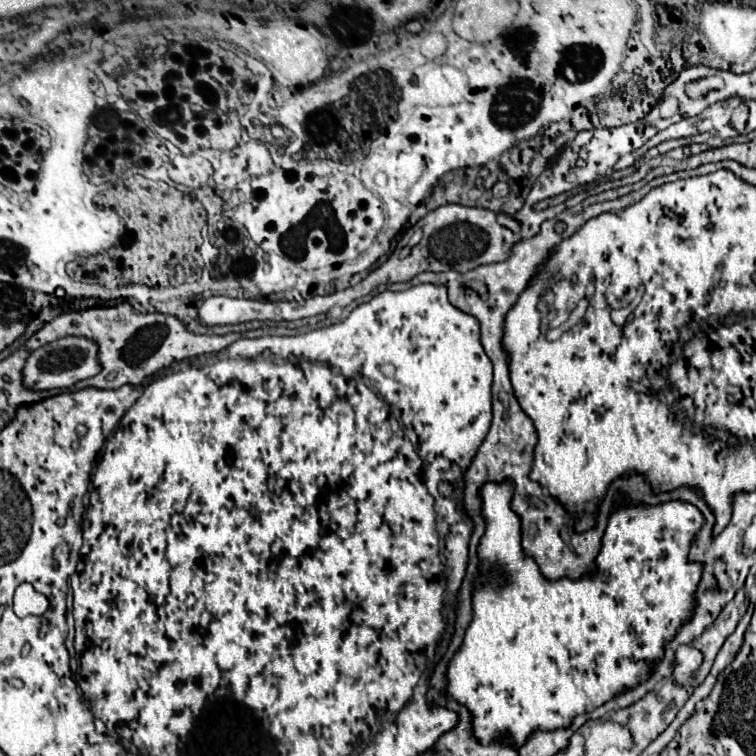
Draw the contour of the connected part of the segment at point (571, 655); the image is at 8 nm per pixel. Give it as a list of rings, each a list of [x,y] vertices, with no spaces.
[[[503,480],[503,482],[487,482],[481,484],[479,488],[479,496],[481,496],[481,516],[485,520],[485,534],[479,540],[477,546],[477,556],[481,558],[479,564],[479,582],[481,586],[475,590],[473,594],[473,620],[469,624],[469,630],[465,630],[463,636],[463,644],[459,646],[459,650],[453,654],[451,662],[447,664],[447,688],[445,694],[447,698],[467,706],[469,714],[471,714],[471,728],[473,728],[473,736],[479,744],[489,744],[493,740],[499,740],[503,744],[511,744],[513,748],[521,748],[529,736],[537,730],[559,730],[559,728],[569,728],[573,718],[585,712],[591,712],[595,708],[599,708],[601,704],[605,704],[607,700],[623,694],[627,688],[633,688],[635,684],[641,684],[643,680],[647,680],[647,676],[651,676],[655,662],[661,660],[663,656],[663,648],[667,642],[673,640],[673,636],[679,632],[679,628],[691,620],[693,616],[693,608],[695,608],[695,592],[697,592],[697,584],[701,580],[701,572],[703,572],[703,564],[699,562],[689,562],[689,550],[691,550],[691,542],[695,538],[695,534],[701,530],[705,518],[699,512],[697,506],[683,502],[683,500],[671,500],[665,504],[657,504],[657,506],[623,506],[612,511],[603,540],[601,540],[601,550],[599,556],[595,558],[595,572],[591,572],[591,576],[581,576],[579,580],[571,580],[571,578],[559,578],[559,580],[547,580],[541,576],[541,570],[537,566],[537,562],[533,558],[529,558],[523,548],[521,548],[521,532],[519,532],[519,516],[511,510],[511,480]]]

